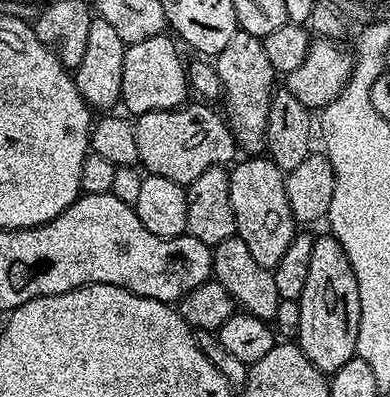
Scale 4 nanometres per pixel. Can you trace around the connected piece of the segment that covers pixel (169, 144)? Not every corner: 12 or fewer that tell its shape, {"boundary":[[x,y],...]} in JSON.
{"boundary":[[207,103],[134,118],[139,165],[184,187],[230,166],[235,136]]}

